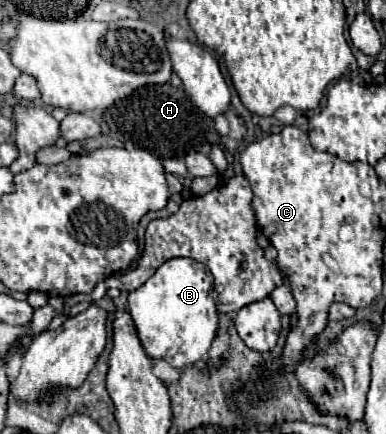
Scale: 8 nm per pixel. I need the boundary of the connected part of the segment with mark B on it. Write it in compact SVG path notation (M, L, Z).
M192 258L166 260L154 276L128 296L128 312L134 320L142 348L152 358L162 358L174 368L196 362L216 366L222 360L210 358L208 350L218 330L218 312L212 298L212 272Z

